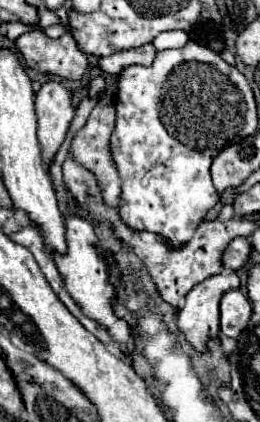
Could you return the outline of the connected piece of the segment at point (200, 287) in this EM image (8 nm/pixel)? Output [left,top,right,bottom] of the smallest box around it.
[177,272,239,352]

